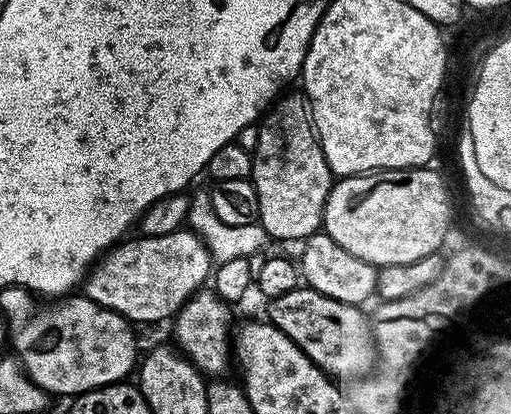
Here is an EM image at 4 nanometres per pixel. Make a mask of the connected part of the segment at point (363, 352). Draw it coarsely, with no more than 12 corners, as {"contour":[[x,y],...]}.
{"contour":[[299,287],[269,298],[270,324],[331,378],[375,368],[359,306]]}

